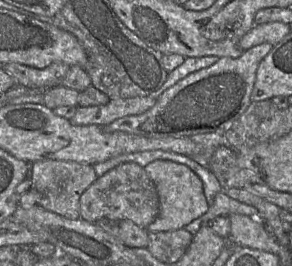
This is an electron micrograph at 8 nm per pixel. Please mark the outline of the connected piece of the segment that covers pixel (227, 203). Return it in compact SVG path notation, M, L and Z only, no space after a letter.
M220 191L214 197L213 203L209 205L207 212L186 225L184 229L194 236L204 223L218 216L229 216L230 214L245 215L251 219L258 217L255 207L238 202Z

